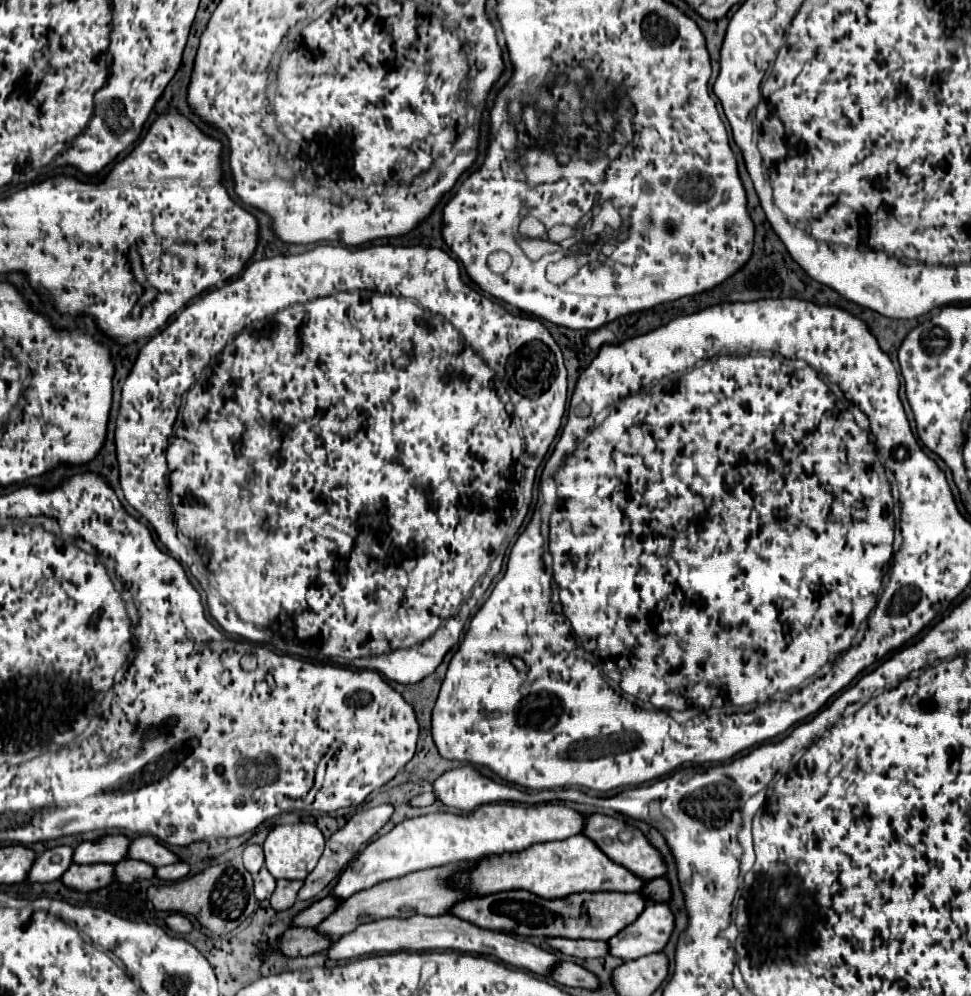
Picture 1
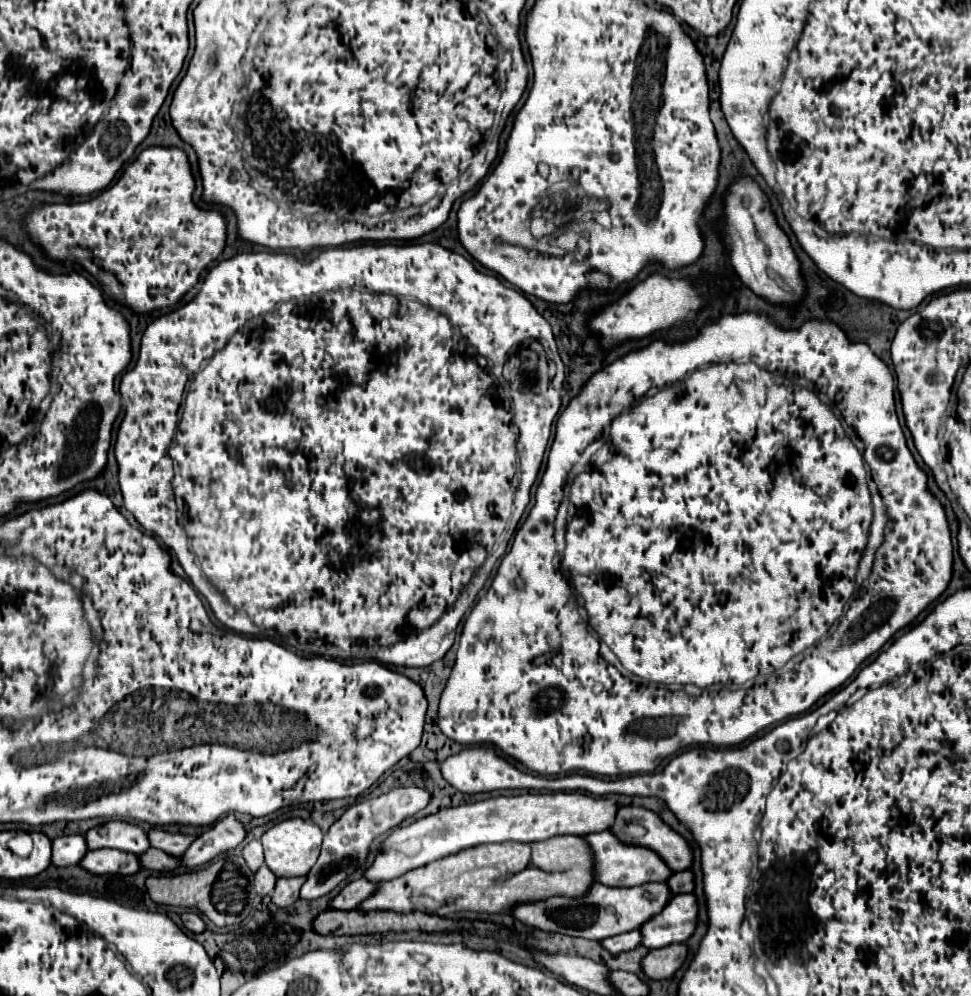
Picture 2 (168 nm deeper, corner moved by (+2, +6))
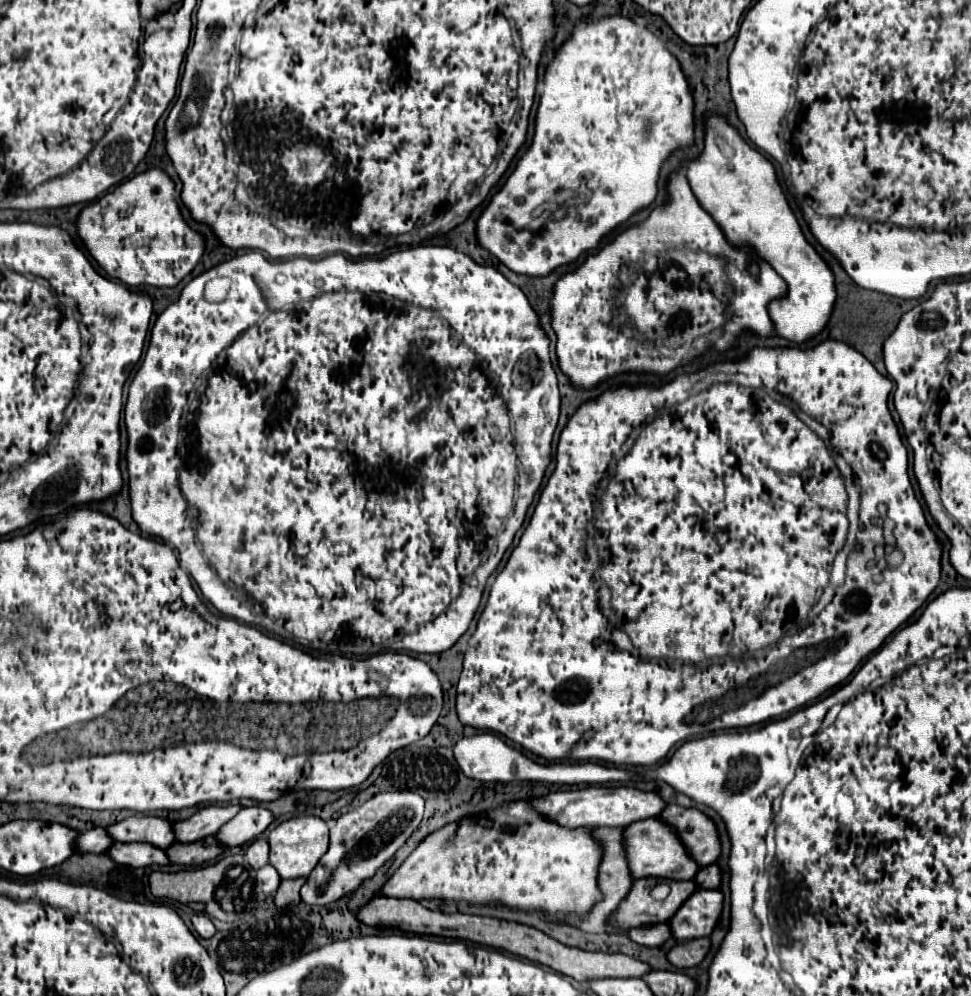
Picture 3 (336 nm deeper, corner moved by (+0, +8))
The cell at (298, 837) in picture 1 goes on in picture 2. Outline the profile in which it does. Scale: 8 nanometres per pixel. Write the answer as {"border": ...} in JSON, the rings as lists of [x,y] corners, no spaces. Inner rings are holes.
{"border":[[[288,818],[280,824],[274,824],[270,830],[262,834],[262,846],[266,856],[266,866],[276,876],[306,876],[310,868],[316,864],[320,846],[322,846],[322,830],[308,820],[302,818]]]}

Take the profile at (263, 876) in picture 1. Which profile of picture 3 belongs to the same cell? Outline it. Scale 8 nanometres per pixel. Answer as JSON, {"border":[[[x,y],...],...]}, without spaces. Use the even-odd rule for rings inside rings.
{"border":[[[266,864],[264,868],[260,868],[258,870],[258,884],[262,886],[264,894],[272,896],[278,890],[278,884],[280,884],[280,876],[278,876],[276,868],[270,866],[270,864]]]}

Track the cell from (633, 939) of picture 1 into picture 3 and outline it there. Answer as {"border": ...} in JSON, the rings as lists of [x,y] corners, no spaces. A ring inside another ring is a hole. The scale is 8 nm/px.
{"border":[[[698,890],[684,904],[682,910],[670,918],[672,934],[678,940],[702,938],[714,932],[724,906],[724,894],[720,890]]]}

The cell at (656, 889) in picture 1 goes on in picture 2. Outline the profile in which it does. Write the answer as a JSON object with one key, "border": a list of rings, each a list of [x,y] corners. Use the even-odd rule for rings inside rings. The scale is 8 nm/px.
{"border":[[[684,870],[684,872],[674,872],[668,880],[666,880],[668,888],[672,894],[686,894],[694,890],[694,882],[692,882],[692,872]]]}

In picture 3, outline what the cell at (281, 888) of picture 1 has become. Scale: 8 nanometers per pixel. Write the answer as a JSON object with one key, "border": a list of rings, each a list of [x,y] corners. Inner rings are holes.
{"border":[[[296,878],[296,880],[282,880],[276,896],[274,896],[274,904],[278,908],[290,906],[290,904],[298,904],[300,902],[300,888],[306,882],[306,878]]]}

